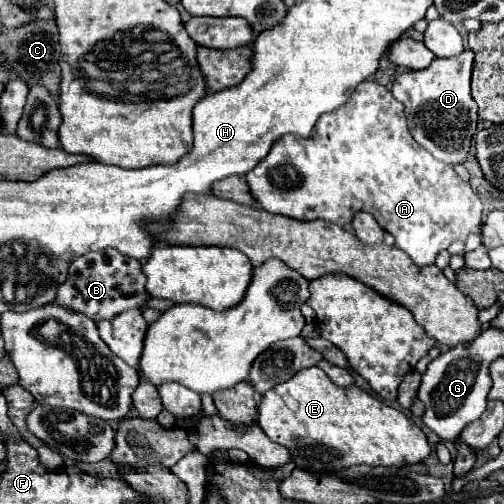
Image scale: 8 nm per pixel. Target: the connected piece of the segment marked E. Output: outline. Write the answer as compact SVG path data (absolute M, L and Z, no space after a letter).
M318 368L300 370L288 382L274 386L272 390L264 392L258 404L258 418L256 422L264 430L264 434L286 446L294 454L294 462L304 470L338 470L352 464L368 464L368 466L396 466L402 468L406 464L422 462L430 454L430 444L426 434L400 410L388 406L386 402L378 400L376 396L368 394L364 388L352 386L336 386L330 378Z

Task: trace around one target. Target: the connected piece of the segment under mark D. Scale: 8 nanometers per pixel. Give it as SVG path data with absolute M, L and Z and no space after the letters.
M464 50L454 58L436 58L424 70L398 74L392 84L392 94L406 108L408 128L414 140L440 162L450 166L464 164L470 158L470 148L476 132L478 106L470 96L470 70L474 52Z

